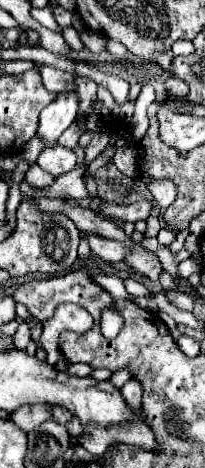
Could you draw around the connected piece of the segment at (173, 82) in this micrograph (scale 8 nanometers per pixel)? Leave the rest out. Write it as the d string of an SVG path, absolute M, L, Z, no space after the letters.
M177 76L167 77L165 80L165 88L167 94L171 94L171 96L187 96L189 94L187 84L183 80L179 80Z

